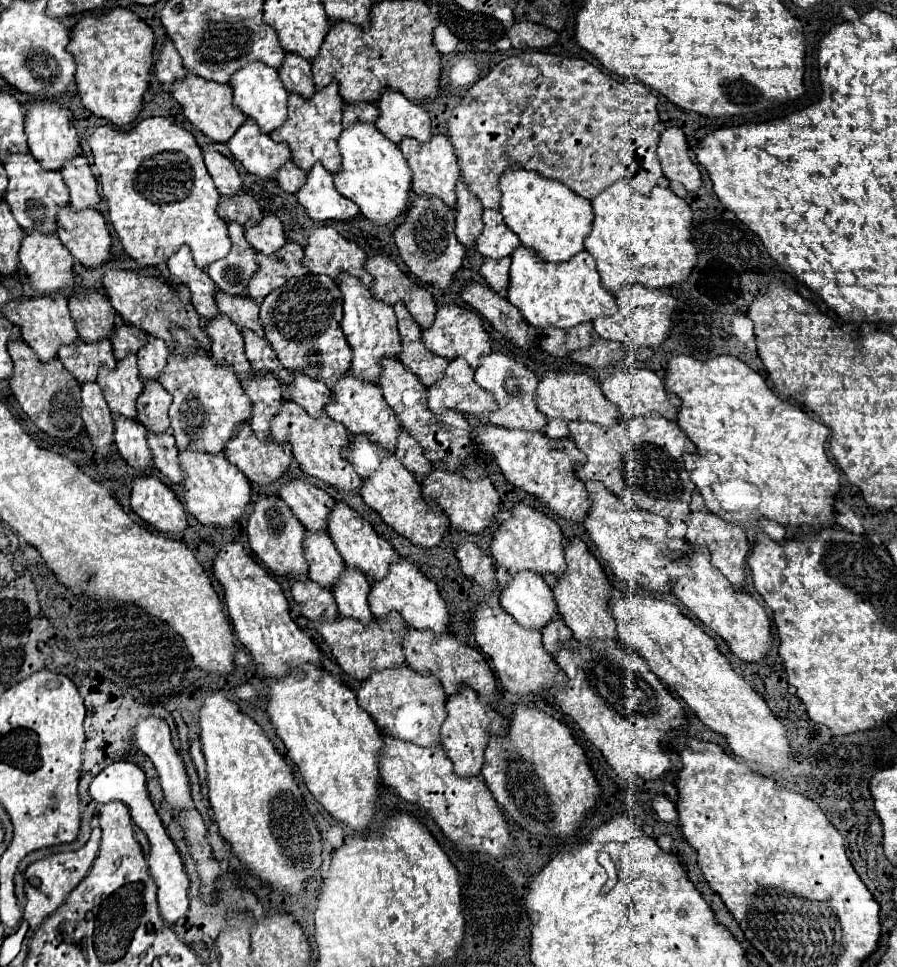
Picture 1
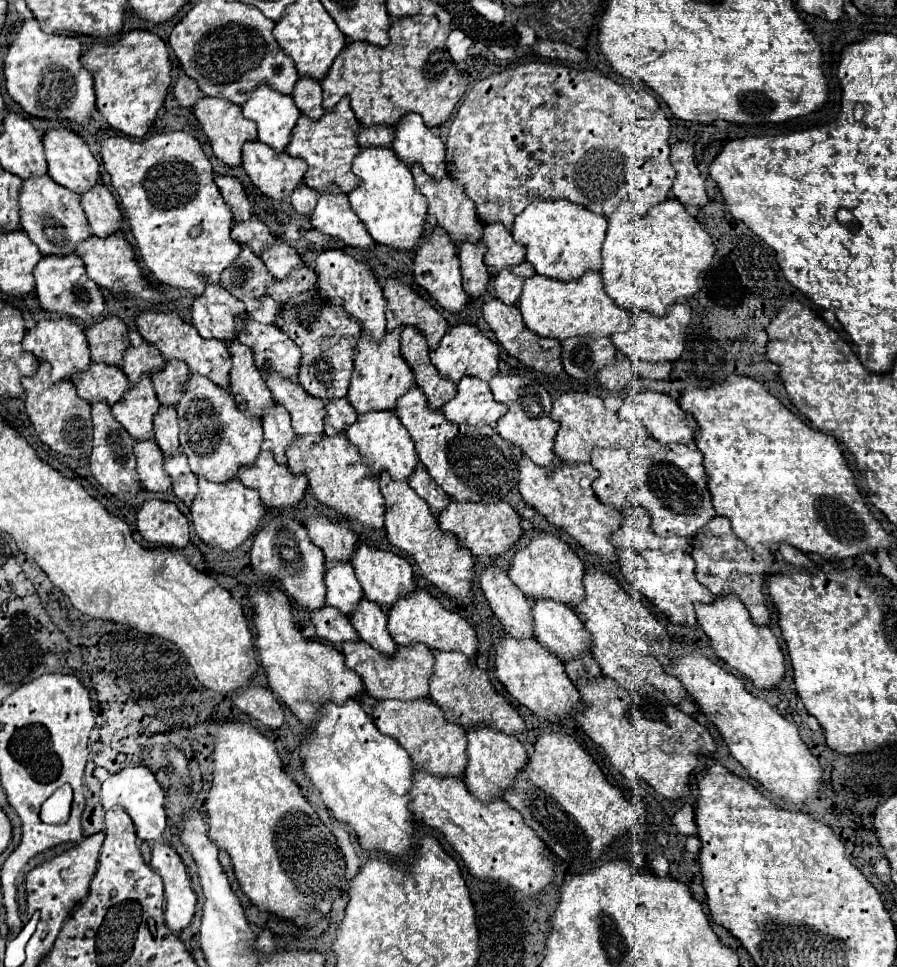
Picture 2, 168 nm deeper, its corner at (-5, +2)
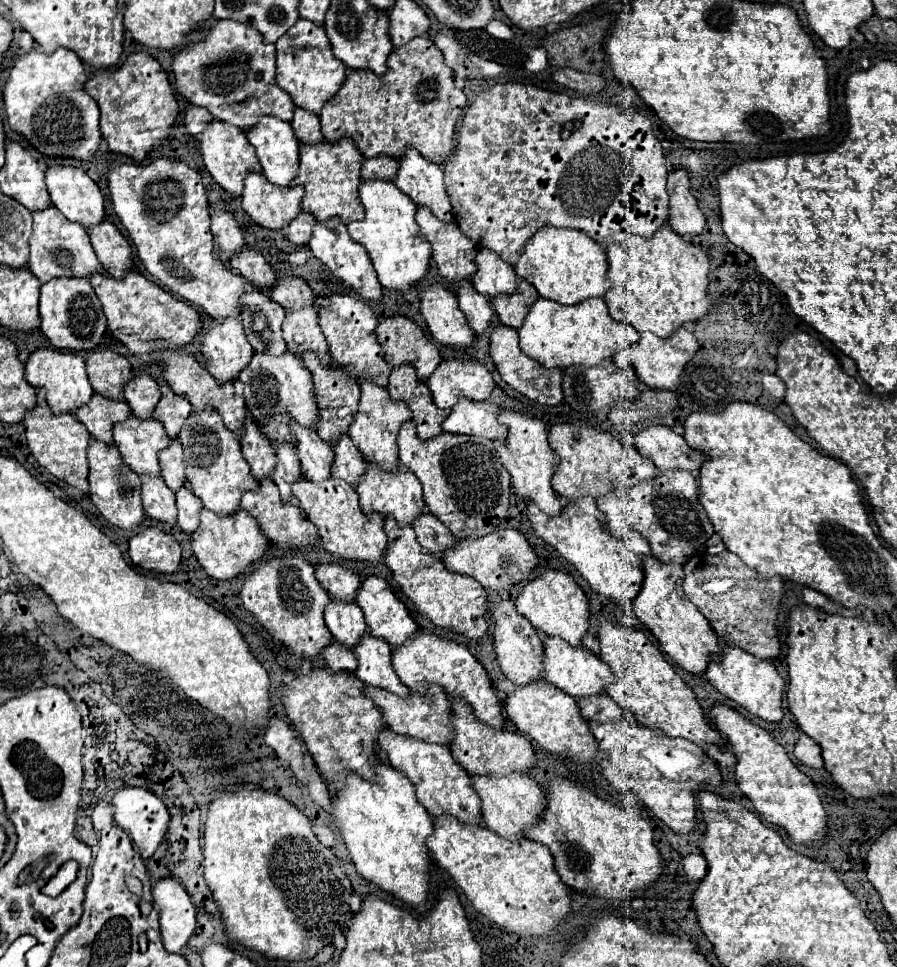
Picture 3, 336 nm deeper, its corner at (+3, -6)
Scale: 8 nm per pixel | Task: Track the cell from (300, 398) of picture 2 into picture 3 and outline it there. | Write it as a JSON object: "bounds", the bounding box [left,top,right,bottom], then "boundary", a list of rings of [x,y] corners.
{"bounds":[290,420,332,484],"boundary":[[[294,420],[290,422],[290,428],[298,438],[298,456],[304,476],[318,484],[328,480],[332,468],[332,446],[324,442],[316,432],[298,426]]]}

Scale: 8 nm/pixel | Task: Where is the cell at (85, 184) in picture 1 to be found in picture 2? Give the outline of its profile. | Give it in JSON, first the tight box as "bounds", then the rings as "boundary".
{"bounds":[80,182,122,236],"boundary":[[[98,182],[96,188],[90,188],[90,192],[80,194],[80,204],[86,212],[92,234],[108,236],[120,230],[122,212],[118,208],[116,198],[102,182]]]}

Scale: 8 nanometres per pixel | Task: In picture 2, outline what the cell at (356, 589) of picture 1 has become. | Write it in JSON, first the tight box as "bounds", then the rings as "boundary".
{"bounds":[350,598,396,654],"boundary":[[[362,598],[354,606],[354,610],[350,614],[350,622],[352,622],[352,626],[356,628],[356,632],[360,634],[360,638],[364,642],[368,642],[370,646],[374,646],[380,652],[394,654],[396,652],[396,644],[394,644],[392,636],[388,634],[386,616],[388,614],[382,610],[380,604]]]}

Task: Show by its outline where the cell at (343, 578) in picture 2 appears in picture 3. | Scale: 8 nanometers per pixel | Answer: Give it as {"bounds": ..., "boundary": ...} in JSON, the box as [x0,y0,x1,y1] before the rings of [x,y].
{"bounds":[326,600,368,650],"boundary":[[[332,600],[326,608],[326,626],[334,634],[334,638],[348,650],[354,650],[360,638],[366,634],[368,626],[364,622],[364,614],[354,602]]]}

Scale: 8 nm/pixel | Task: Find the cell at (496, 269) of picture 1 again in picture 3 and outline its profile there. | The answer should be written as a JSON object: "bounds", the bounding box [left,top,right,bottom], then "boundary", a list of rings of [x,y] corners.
{"bounds":[492,280,540,328],"boundary":[[[520,280],[518,290],[512,296],[496,296],[492,300],[492,306],[496,314],[500,316],[500,322],[512,328],[520,328],[524,322],[524,316],[528,314],[528,308],[538,300],[540,296],[534,294],[534,286],[526,280]]]}

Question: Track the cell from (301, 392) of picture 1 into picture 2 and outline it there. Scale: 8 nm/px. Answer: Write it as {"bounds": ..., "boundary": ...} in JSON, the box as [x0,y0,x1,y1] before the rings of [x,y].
{"bounds":[326,398,356,434],"boundary":[[[336,398],[336,400],[328,400],[326,404],[326,434],[342,434],[344,428],[352,422],[356,422],[356,410],[352,408],[352,404],[348,404],[346,398]]]}

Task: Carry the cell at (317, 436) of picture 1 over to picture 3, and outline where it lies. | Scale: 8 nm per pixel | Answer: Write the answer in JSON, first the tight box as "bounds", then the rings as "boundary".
{"bounds":[292,478,388,566],"boundary":[[[306,478],[292,484],[292,494],[298,500],[298,508],[306,518],[318,528],[322,546],[342,560],[362,560],[374,566],[384,562],[384,552],[388,546],[388,536],[384,532],[384,518],[366,516],[358,504],[358,494],[352,486],[342,480],[328,478],[322,484],[314,484]]]}

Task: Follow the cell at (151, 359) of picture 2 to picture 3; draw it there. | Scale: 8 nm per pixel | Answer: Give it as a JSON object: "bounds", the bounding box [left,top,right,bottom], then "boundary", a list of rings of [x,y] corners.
{"bounds":[124,374,160,420],"boundary":[[[140,374],[132,378],[126,384],[124,394],[134,416],[144,418],[144,420],[152,418],[152,412],[160,400],[160,386],[148,374]]]}

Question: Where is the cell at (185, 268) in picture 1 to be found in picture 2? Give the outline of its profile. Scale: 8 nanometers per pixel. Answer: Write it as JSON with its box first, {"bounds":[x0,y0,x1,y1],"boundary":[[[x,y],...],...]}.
{"bounds":[192,280,246,340],"boundary":[[[206,280],[204,294],[192,302],[192,324],[204,338],[232,340],[236,336],[236,316],[244,316],[246,308],[230,292]]]}

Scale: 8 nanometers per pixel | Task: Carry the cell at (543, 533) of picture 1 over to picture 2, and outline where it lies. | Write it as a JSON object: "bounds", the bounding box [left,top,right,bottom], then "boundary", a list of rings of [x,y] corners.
{"bounds":[508,530,584,608],"boundary":[[[544,530],[534,532],[532,540],[512,556],[508,576],[526,596],[532,598],[560,600],[570,608],[576,608],[576,604],[584,598],[584,586],[582,586],[584,564],[580,562],[576,552],[552,532]]]}

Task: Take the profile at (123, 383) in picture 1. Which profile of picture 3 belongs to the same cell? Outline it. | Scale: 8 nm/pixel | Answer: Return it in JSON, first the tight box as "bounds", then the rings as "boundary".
{"bounds":[114,416,170,476],"boundary":[[[130,416],[126,422],[114,426],[114,440],[128,468],[136,474],[160,476],[158,452],[168,448],[170,438],[158,420],[140,420]]]}

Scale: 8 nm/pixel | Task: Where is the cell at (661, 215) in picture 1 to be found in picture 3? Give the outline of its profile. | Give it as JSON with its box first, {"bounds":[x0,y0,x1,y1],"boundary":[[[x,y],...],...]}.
{"bounds":[604,224,710,338],"boundary":[[[664,224],[652,238],[632,236],[632,244],[610,244],[606,256],[612,288],[606,292],[604,302],[614,320],[632,326],[640,334],[652,332],[658,338],[668,338],[676,328],[708,314],[710,258],[702,248],[684,242],[668,224]]]}

